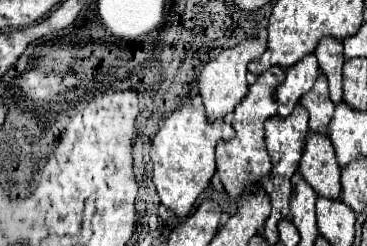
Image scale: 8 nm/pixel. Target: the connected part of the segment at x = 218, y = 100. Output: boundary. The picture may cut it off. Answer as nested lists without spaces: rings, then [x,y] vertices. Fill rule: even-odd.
[[[246,38],[240,44],[222,50],[214,60],[210,60],[202,68],[200,78],[198,78],[198,86],[200,86],[200,94],[202,94],[202,102],[204,102],[208,120],[224,118],[228,112],[232,112],[236,108],[236,104],[240,104],[240,100],[248,92],[248,80],[246,80],[248,62],[260,58],[264,50],[266,50],[266,38],[264,40],[262,38]]]

